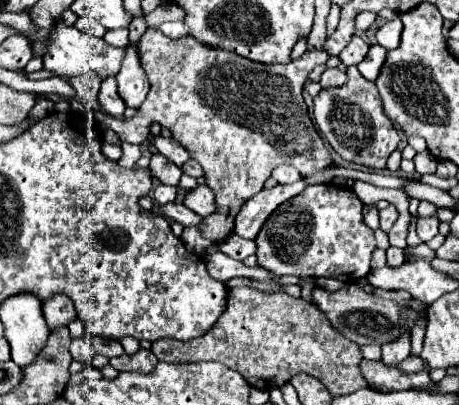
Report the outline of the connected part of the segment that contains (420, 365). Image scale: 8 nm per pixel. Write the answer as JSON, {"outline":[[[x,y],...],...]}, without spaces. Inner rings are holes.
{"outline":[[[410,355],[408,359],[404,359],[404,363],[396,365],[396,369],[400,369],[402,373],[416,373],[416,371],[428,369],[428,363],[424,363],[424,359],[420,355]]]}

